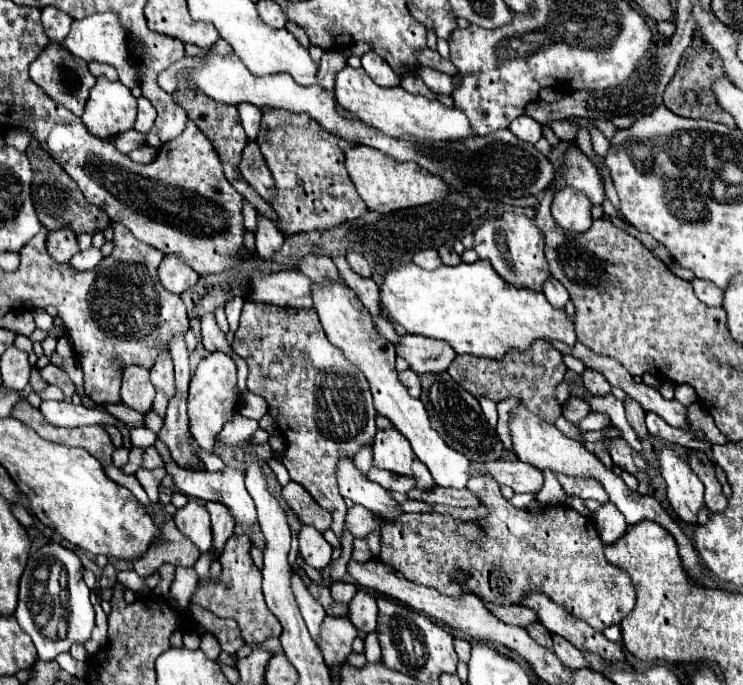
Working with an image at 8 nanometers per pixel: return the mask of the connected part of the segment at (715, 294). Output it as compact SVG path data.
M694 278L694 280L692 280L692 286L694 286L696 296L698 296L704 304L708 304L708 306L722 306L724 290L722 290L722 288L718 288L714 282Z

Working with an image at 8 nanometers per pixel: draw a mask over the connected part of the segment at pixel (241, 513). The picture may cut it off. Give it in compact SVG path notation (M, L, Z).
M157 439L154 447L158 450L165 462L165 468L168 470L168 474L174 476L174 484L178 486L178 490L186 496L194 496L194 498L200 498L200 500L216 500L216 502L222 502L230 508L230 512L234 514L234 520L236 524L250 524L254 526L254 532L250 534L250 540L254 546L262 548L264 540L262 540L262 532L256 530L258 528L258 520L254 516L254 502L250 500L250 494L244 486L244 474L240 470L234 470L234 468L224 468L220 472L194 472L194 470L181 469L171 457L171 454L165 444Z

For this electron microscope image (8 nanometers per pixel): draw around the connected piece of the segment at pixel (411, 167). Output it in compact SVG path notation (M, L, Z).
M352 146L346 150L346 170L366 208L380 214L430 204L448 194L446 184L438 176L430 174L414 162L398 162L368 146Z

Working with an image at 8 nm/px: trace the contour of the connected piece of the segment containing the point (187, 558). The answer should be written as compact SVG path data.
M166 520L160 524L160 540L156 544L152 544L148 548L148 552L144 552L138 560L134 560L133 570L142 576L148 578L154 572L158 572L158 568L164 562L172 562L174 566L194 566L201 555L198 548L194 548L194 544L190 544L190 540L186 540L186 536L182 536L182 532L176 528L174 520Z

